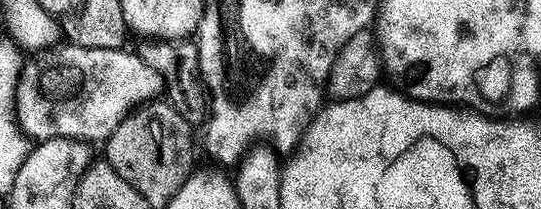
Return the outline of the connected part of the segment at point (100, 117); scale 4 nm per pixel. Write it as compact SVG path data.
M72 45L63 50L50 49L44 56L38 57L41 58L38 62L30 61L24 67L17 88L17 118L30 139L45 142L49 138L80 138L91 144L101 144L111 136L111 132L115 132L115 128L119 128L128 114L162 97L165 82L151 64L144 62L140 53L133 51L132 54L129 48L112 50Z

